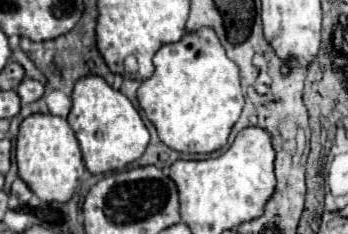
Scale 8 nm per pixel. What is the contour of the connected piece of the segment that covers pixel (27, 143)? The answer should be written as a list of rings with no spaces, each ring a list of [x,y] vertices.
[[[32,114],[24,118],[16,142],[16,162],[20,178],[42,202],[68,202],[86,170],[78,140],[68,120],[52,114]]]

